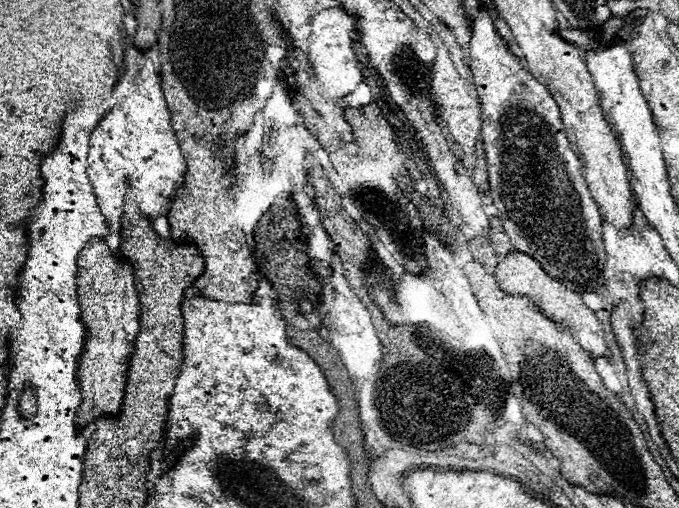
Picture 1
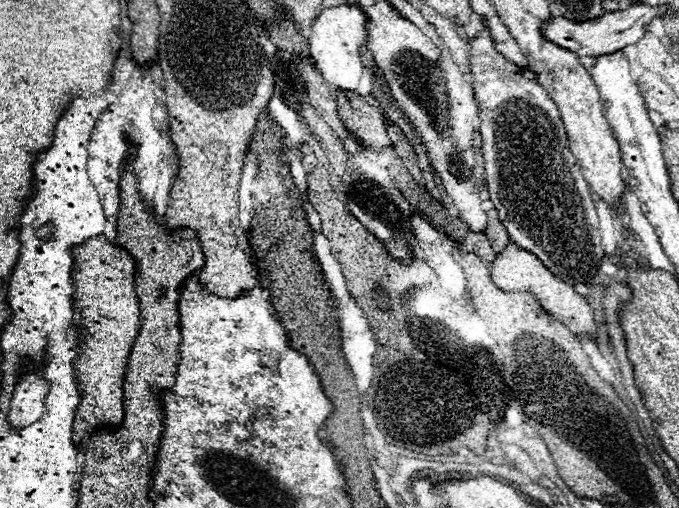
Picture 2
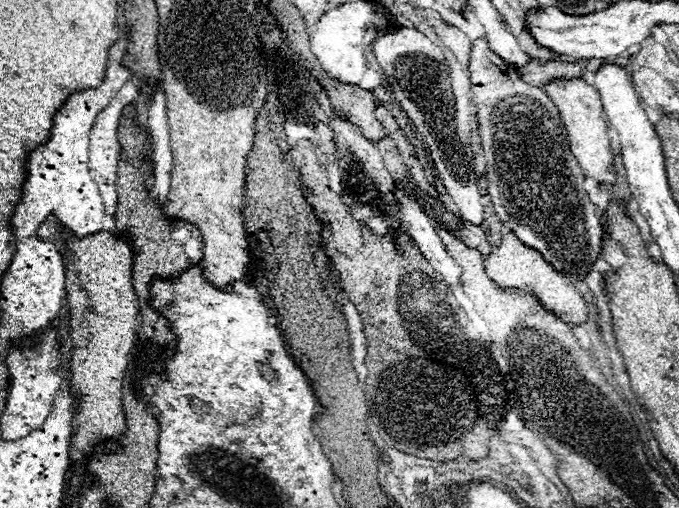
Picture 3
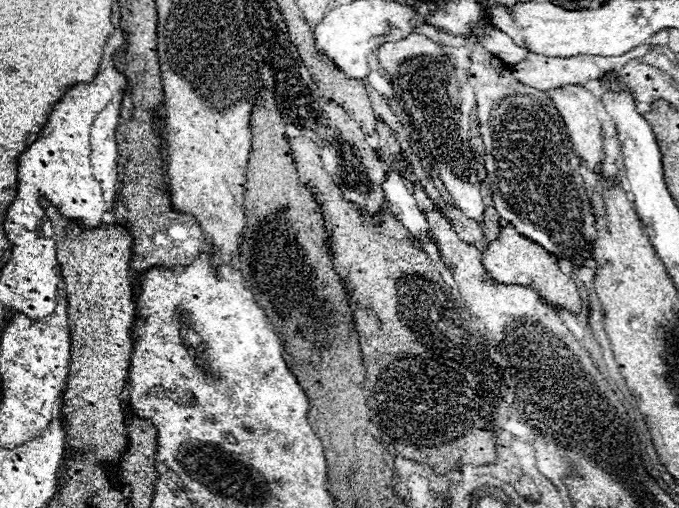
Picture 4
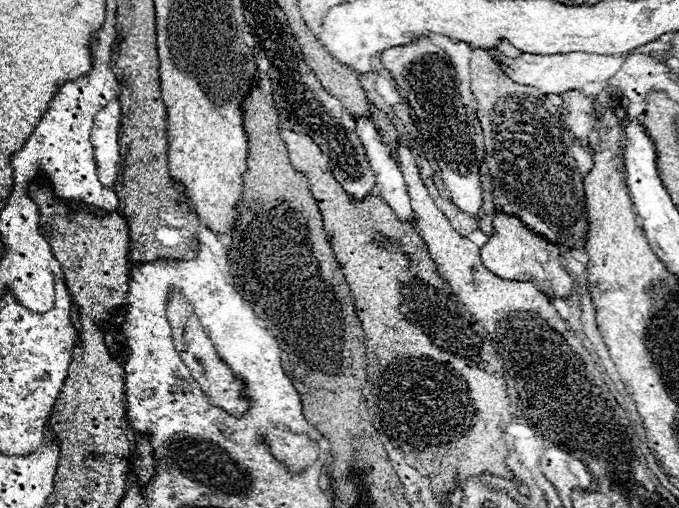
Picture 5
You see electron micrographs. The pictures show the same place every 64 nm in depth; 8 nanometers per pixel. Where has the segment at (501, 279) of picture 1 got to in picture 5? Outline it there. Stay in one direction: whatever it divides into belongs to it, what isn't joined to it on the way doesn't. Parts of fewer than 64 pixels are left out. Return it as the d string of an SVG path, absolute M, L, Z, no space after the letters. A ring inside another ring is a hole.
M496 206L496 216L492 220L492 226L494 226L494 234L480 248L482 264L490 272L494 272L496 276L502 276L504 280L530 280L546 296L570 296L574 280L560 266L560 260L558 260L560 250L556 244L534 234L526 224L522 224L520 218L512 214L504 214L498 206Z

